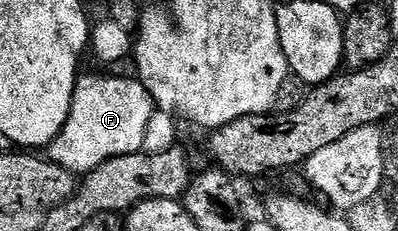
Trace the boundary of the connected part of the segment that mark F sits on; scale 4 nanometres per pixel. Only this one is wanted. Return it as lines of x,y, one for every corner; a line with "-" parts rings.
89,75
78,82
67,123
47,149
50,162
74,175
84,175
115,156
143,149
146,129
155,112
154,101
135,77

